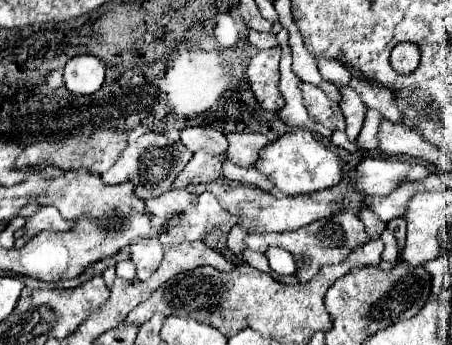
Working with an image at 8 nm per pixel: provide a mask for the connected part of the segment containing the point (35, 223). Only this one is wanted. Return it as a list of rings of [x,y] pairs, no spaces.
[[[42,207],[28,223],[26,223],[26,235],[16,239],[16,247],[22,247],[22,243],[26,243],[28,239],[32,239],[34,235],[42,233],[42,231],[70,231],[74,227],[74,223],[62,219],[62,215],[58,213],[58,209],[54,207]]]

